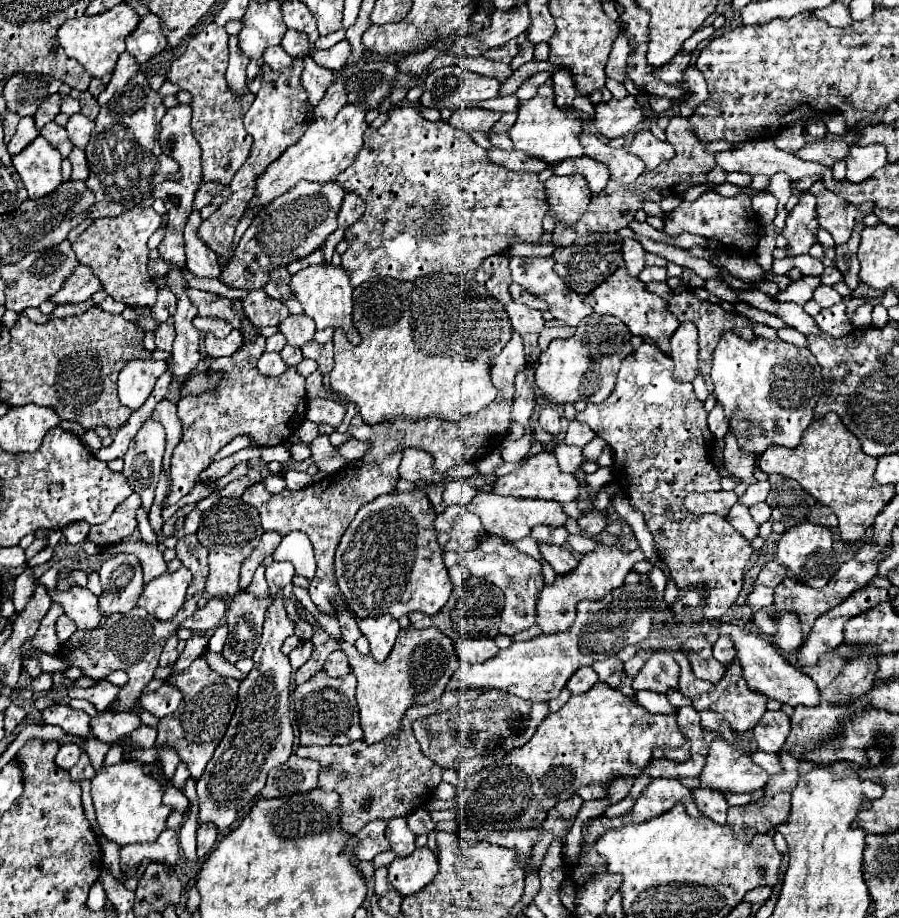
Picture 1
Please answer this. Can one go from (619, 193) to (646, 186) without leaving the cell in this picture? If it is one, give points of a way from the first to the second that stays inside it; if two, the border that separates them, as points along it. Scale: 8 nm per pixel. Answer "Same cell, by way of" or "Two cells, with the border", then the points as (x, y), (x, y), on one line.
Same cell, by way of (632, 193)

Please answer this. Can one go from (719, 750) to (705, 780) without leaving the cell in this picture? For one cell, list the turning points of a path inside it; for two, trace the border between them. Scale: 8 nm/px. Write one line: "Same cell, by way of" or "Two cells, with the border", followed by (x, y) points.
Same cell, by way of (719, 765)

